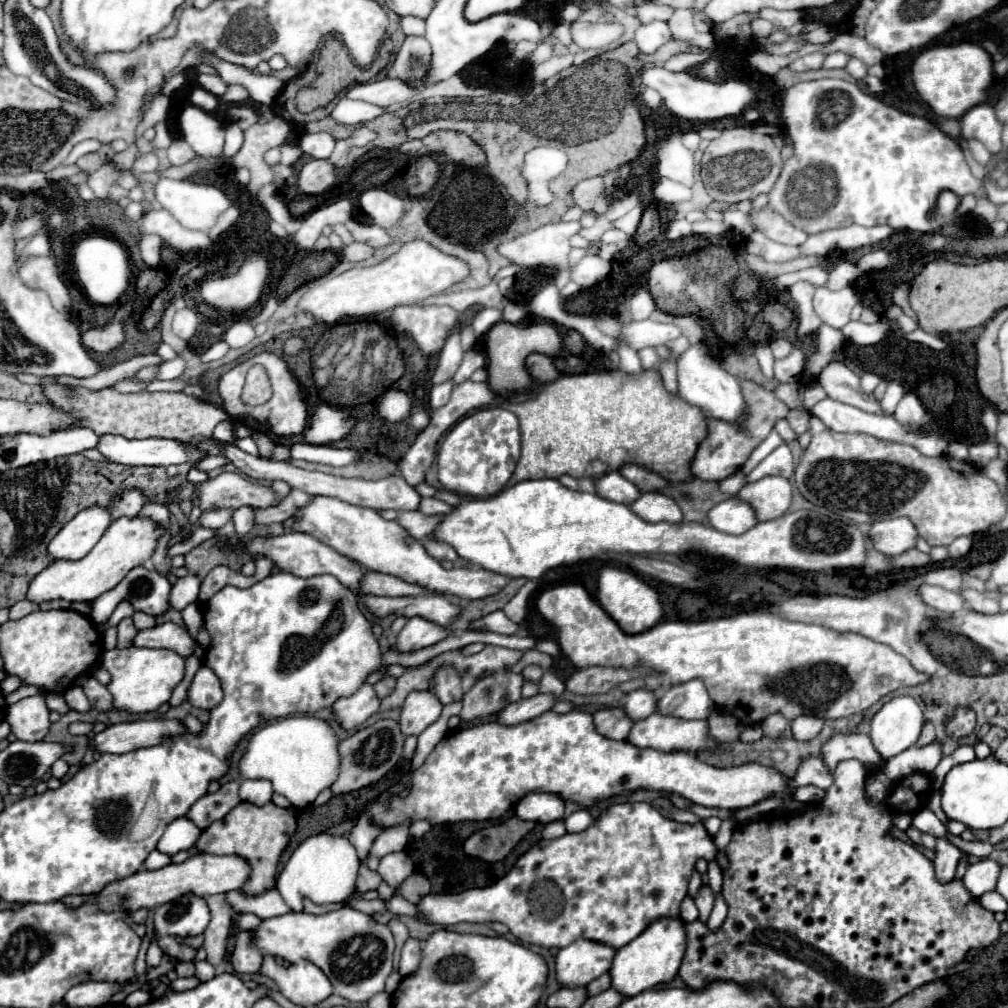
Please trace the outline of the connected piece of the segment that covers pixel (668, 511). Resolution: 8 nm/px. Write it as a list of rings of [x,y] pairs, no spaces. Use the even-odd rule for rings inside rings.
[[[664,493],[640,495],[640,499],[634,501],[630,507],[634,513],[638,513],[642,519],[650,523],[660,523],[660,521],[680,523],[684,517],[676,501]]]

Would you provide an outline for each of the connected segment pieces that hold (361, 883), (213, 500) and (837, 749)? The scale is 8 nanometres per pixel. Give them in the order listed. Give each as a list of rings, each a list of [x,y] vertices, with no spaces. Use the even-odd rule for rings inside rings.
[[[362,863],[362,865],[360,865],[360,871],[358,871],[358,877],[356,877],[354,893],[364,895],[366,891],[378,889],[378,885],[380,885],[380,883],[382,883],[382,877],[380,877],[376,871],[370,871],[370,869]]]
[[[222,473],[206,483],[196,485],[196,493],[200,495],[200,505],[206,507],[232,507],[238,509],[242,505],[252,507],[274,507],[278,505],[278,497],[270,487],[252,483],[250,479],[240,477],[238,473]]]
[[[836,733],[832,735],[822,747],[820,747],[820,757],[824,765],[834,771],[836,765],[844,759],[858,759],[862,763],[874,763],[880,769],[880,755],[872,747],[872,741],[868,735],[862,733]]]

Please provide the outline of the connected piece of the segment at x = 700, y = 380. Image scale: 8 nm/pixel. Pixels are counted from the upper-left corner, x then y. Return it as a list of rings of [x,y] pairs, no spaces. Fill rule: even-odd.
[[[704,343],[692,345],[678,361],[678,393],[682,399],[686,399],[690,405],[700,407],[710,417],[732,423],[732,425],[736,425],[740,419],[748,415],[748,407],[746,407],[746,401],[740,389],[740,381],[728,371],[724,371],[720,363],[714,361],[706,353]]]

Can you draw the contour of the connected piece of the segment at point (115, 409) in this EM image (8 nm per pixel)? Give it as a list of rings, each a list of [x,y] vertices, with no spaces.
[[[44,377],[42,381],[44,395],[56,407],[66,407],[66,411],[78,411],[86,423],[84,427],[94,429],[96,435],[122,435],[126,439],[146,439],[146,437],[166,437],[178,439],[186,443],[200,443],[200,441],[214,441],[216,445],[230,445],[224,441],[216,441],[212,437],[214,427],[220,421],[230,421],[234,425],[234,417],[228,415],[224,409],[204,403],[196,397],[186,393],[118,393],[116,389],[84,389],[72,385],[60,385],[54,377]]]

